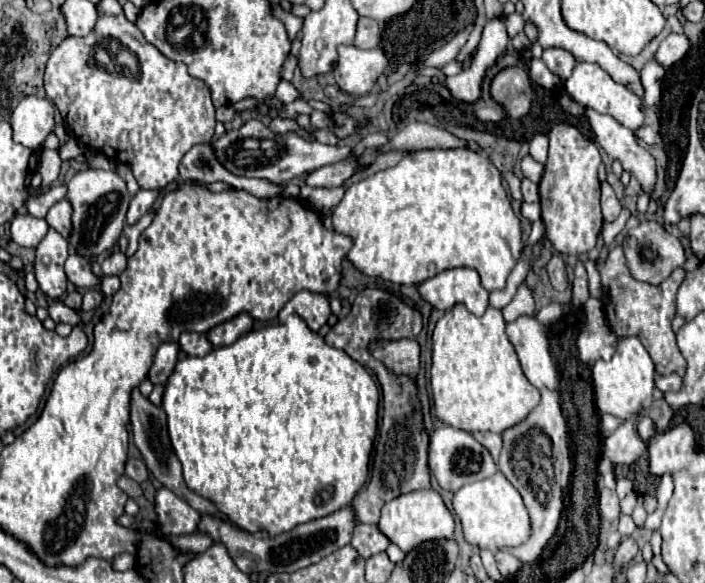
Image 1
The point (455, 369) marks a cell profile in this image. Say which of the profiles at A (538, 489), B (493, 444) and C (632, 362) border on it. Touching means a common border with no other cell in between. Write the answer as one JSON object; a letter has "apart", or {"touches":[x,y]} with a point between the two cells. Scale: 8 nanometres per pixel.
{"A":{"touches":[526,416]},"B":{"touches":[488,431]},"C":"apart"}

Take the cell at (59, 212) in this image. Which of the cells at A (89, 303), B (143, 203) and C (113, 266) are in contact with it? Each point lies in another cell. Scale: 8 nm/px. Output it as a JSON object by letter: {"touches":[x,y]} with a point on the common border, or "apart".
{"A":"apart","B":"apart","C":"apart"}

